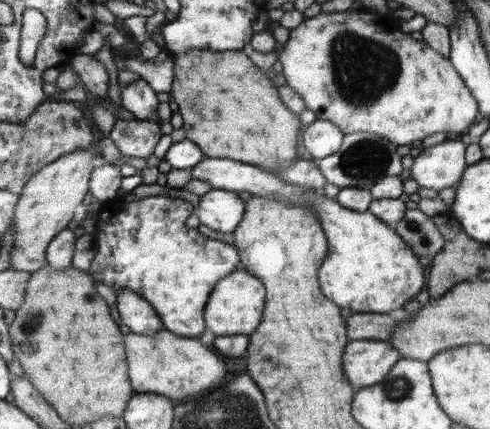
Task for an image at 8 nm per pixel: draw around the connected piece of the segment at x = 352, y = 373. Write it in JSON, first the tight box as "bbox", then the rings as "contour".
{"bbox":[343,341,402,388],"contour":[[[350,341],[345,347],[343,369],[354,387],[366,388],[384,380],[401,358],[402,353],[390,342]]]}

